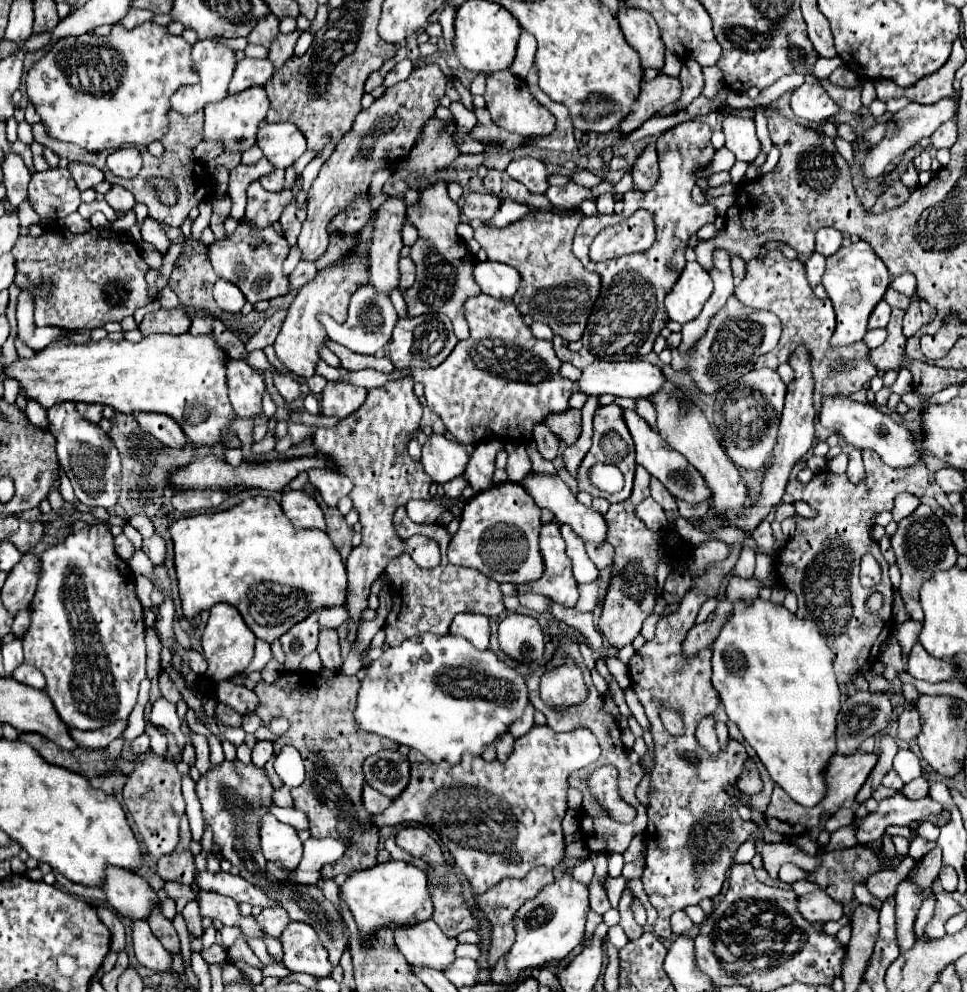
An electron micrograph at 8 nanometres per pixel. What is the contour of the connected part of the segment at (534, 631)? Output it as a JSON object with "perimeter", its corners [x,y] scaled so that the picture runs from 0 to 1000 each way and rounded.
{"perimeter":[[[524,620],[516,628],[516,650],[537,668],[562,668],[562,638],[549,620]]]}

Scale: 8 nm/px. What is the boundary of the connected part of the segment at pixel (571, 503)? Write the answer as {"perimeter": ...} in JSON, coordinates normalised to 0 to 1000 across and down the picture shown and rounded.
{"perimeter":[[[549,475],[549,477],[543,479],[543,483],[539,485],[539,489],[541,489],[543,495],[551,501],[551,505],[555,507],[555,511],[568,513],[580,529],[582,529],[582,527],[590,529],[593,535],[595,535],[603,545],[624,547],[624,545],[628,543],[628,527],[626,527],[624,519],[617,517],[615,513],[609,513],[609,511],[601,509],[601,507],[597,505],[595,497],[580,485],[580,481],[578,481],[576,477],[566,479],[566,477],[553,477],[553,475]]]}

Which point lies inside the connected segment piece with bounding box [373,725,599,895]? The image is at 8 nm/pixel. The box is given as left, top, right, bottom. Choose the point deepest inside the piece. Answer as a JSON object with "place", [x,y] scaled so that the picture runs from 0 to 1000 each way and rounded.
{"place":[516,827]}

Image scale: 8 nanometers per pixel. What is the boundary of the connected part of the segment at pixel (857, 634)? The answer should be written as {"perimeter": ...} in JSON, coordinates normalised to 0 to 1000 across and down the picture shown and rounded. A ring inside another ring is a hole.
{"perimeter":[[[899,453],[892,455],[892,467],[895,485],[888,489],[882,489],[874,477],[866,479],[855,473],[845,477],[837,487],[828,487],[824,483],[816,487],[809,506],[820,508],[832,505],[847,515],[847,521],[824,523],[822,539],[812,547],[801,564],[801,578],[810,592],[824,600],[824,622],[845,628],[847,636],[855,642],[855,650],[863,660],[861,674],[866,689],[874,689],[878,693],[878,701],[884,697],[880,680],[892,678],[903,670],[903,664],[909,662],[909,652],[919,642],[923,630],[923,594],[917,580],[919,568],[911,559],[909,549],[899,543],[899,533],[909,515],[923,513],[923,505],[930,497],[938,495],[954,501],[963,483],[963,477],[954,467],[936,473],[923,473]],[[895,557],[901,557],[907,564],[913,578],[911,588],[901,594],[895,594],[888,588],[888,566]],[[903,598],[913,600],[913,612],[907,618],[897,614],[897,604]]]}

